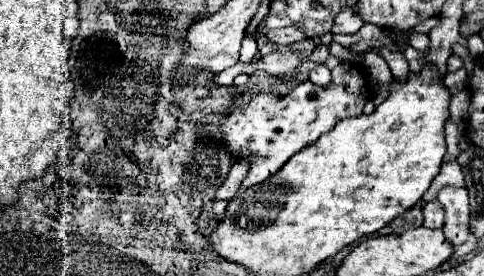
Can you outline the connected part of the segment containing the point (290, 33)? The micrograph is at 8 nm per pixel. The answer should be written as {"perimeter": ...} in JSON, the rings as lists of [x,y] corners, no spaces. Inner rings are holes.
{"perimeter":[[[292,24],[288,28],[278,28],[278,30],[264,30],[268,38],[272,38],[272,42],[280,42],[280,44],[292,44],[298,40],[304,40],[306,34],[298,24]]]}

